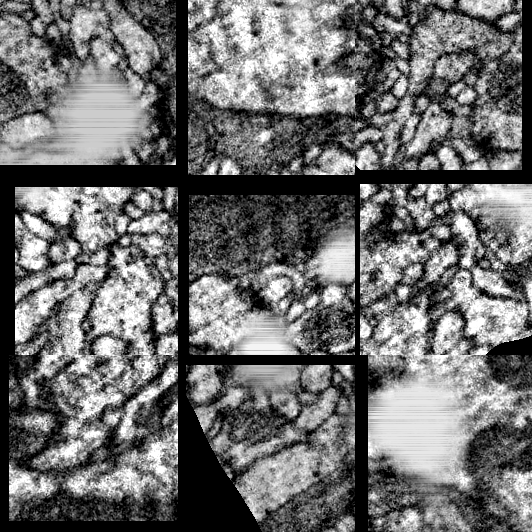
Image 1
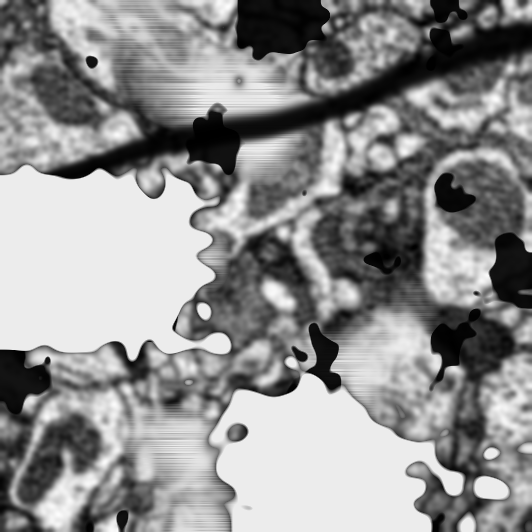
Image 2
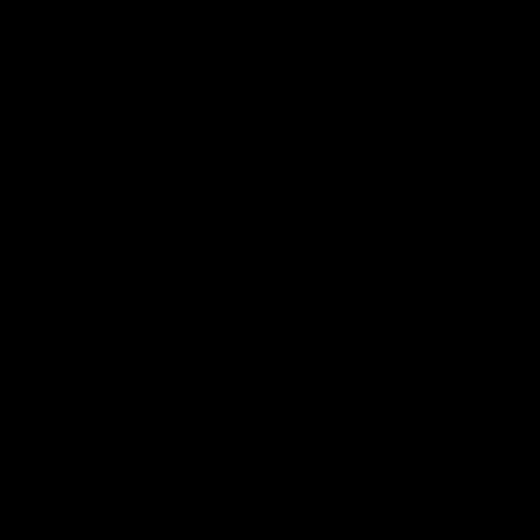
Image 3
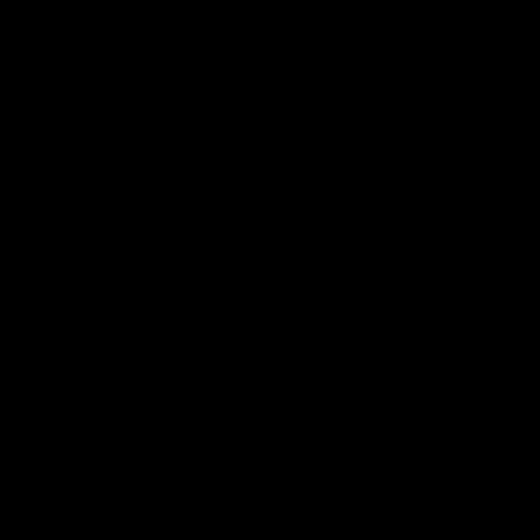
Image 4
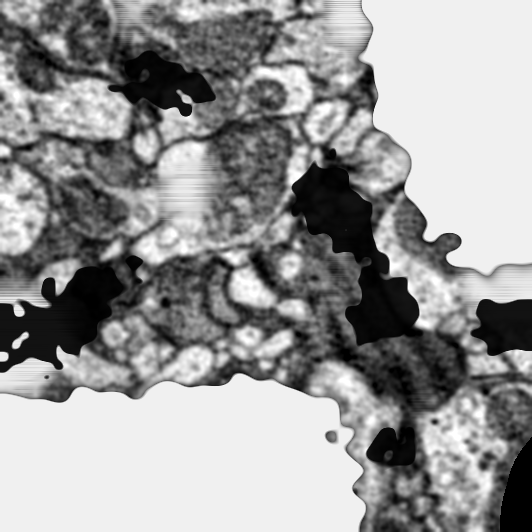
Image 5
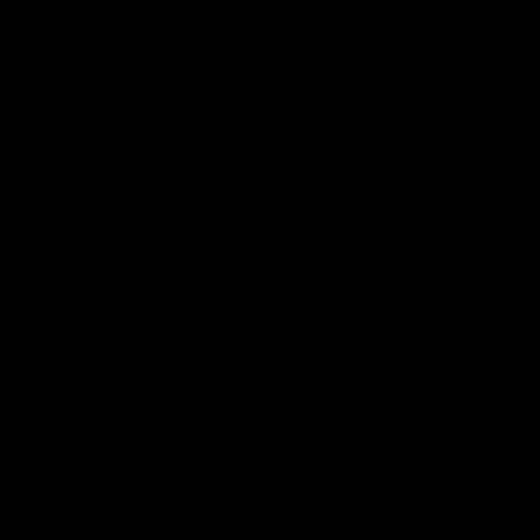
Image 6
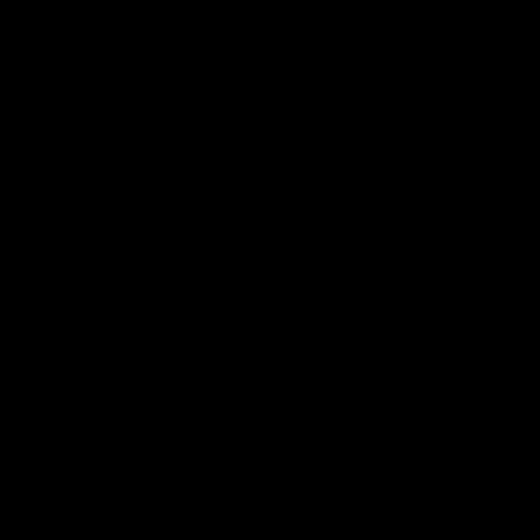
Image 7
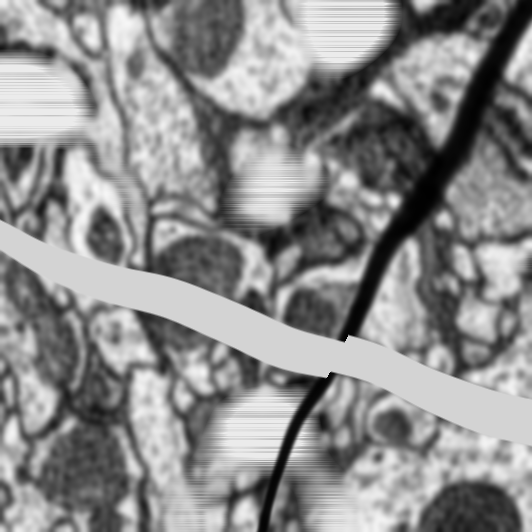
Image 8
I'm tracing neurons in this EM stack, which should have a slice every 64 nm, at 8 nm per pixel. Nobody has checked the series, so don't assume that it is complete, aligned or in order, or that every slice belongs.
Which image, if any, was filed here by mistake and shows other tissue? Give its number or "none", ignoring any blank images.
1

